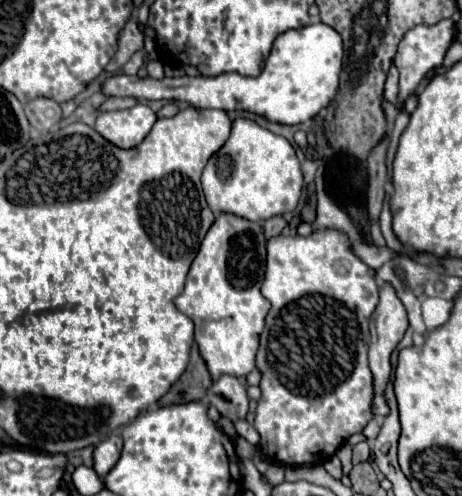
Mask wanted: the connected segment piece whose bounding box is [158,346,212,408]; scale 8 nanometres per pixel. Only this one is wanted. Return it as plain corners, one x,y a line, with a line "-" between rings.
192,348
190,354
190,364
184,370
184,374
172,384
172,388
160,398
158,406
174,406
174,404
188,404
194,400
202,400
212,386
212,378
206,370
206,364
202,356
198,354
198,348

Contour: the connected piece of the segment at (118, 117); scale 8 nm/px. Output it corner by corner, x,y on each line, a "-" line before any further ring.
136,104
128,110
100,112
96,120
96,132
118,148
136,148
152,130
156,114
146,104

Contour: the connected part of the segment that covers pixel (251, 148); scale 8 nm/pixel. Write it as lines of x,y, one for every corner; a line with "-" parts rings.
252,120
232,122
228,142
216,152
202,174
204,196
214,214
228,212
258,222
292,212
302,192
302,172
290,142

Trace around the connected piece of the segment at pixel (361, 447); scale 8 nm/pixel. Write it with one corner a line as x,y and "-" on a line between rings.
362,440
354,446
352,450
352,464
360,464
362,460
368,460
370,458
370,446
368,446
368,440

